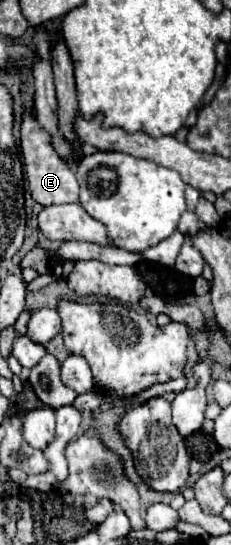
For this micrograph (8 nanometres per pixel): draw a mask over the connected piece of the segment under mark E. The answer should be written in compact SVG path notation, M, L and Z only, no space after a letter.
M24 112L22 114L20 148L22 148L22 156L24 156L24 170L26 170L26 178L28 178L32 200L36 200L42 206L78 202L76 176L74 176L74 172L70 172L70 166L54 150L52 136L50 136L50 132L46 132L42 128L42 124L36 118L36 112Z

